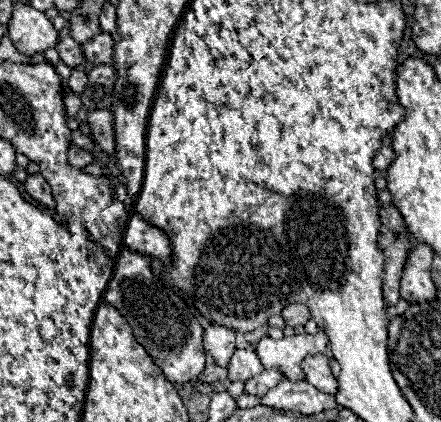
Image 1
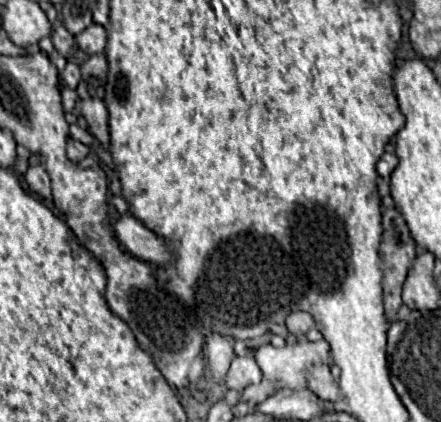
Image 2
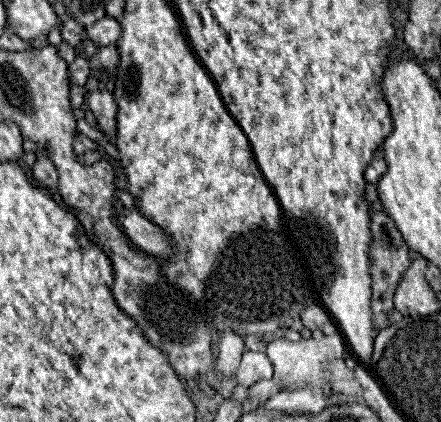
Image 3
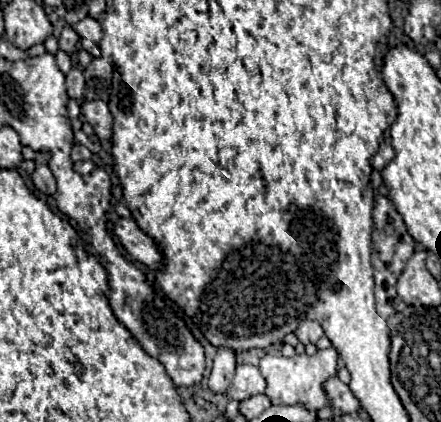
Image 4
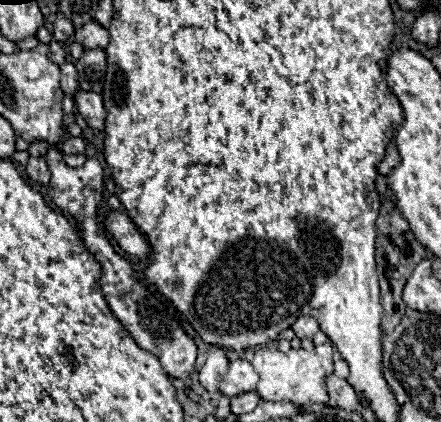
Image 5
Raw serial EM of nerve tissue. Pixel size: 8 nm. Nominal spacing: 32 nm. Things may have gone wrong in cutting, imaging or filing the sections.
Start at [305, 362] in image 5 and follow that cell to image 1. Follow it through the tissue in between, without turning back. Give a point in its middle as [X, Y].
[286, 354]

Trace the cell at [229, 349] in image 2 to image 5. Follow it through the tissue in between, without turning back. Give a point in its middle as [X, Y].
[217, 365]

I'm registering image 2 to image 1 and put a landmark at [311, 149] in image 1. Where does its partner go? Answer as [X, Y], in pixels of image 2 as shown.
[314, 156]

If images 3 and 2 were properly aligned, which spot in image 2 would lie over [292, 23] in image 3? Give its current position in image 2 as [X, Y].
[297, 20]

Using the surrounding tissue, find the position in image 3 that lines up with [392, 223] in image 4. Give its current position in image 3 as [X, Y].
[389, 234]

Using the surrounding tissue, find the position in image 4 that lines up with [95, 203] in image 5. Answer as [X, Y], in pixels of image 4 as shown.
[101, 209]

